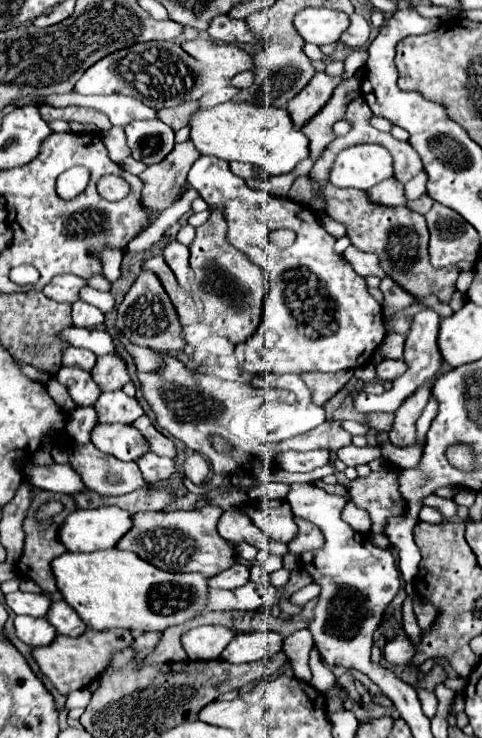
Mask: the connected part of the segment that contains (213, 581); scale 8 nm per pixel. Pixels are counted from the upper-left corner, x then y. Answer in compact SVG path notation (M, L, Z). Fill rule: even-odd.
M235 563L229 569L221 571L219 575L209 579L209 587L217 589L237 589L249 581L249 567L243 563Z

